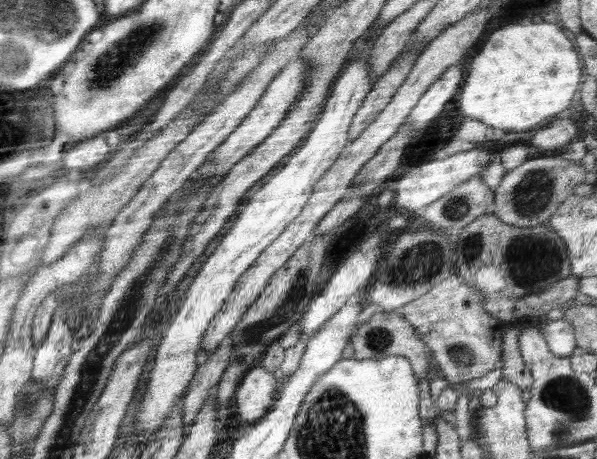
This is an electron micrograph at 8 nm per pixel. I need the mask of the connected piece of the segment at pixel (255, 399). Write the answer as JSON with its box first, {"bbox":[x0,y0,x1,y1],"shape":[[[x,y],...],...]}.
{"bbox":[235,363,278,427],"shape":[[[253,363],[252,369],[241,380],[235,390],[235,414],[250,427],[267,416],[276,403],[278,383],[272,373]]]}

